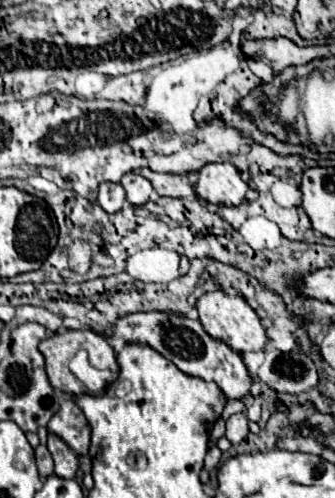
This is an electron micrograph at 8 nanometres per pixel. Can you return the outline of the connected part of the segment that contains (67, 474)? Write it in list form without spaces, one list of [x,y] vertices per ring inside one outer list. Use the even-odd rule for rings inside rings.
[[[49,435],[47,447],[55,459],[55,475],[63,479],[73,479],[79,467],[79,457],[57,435]]]

